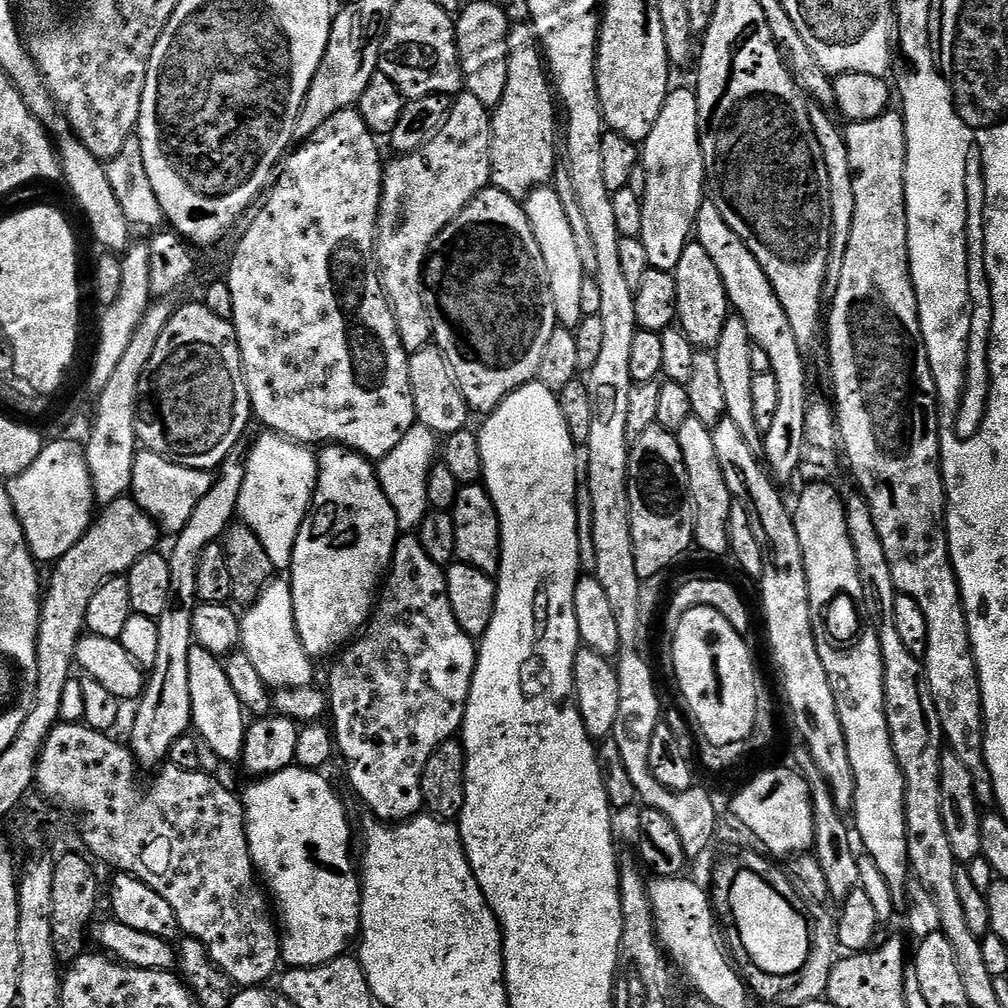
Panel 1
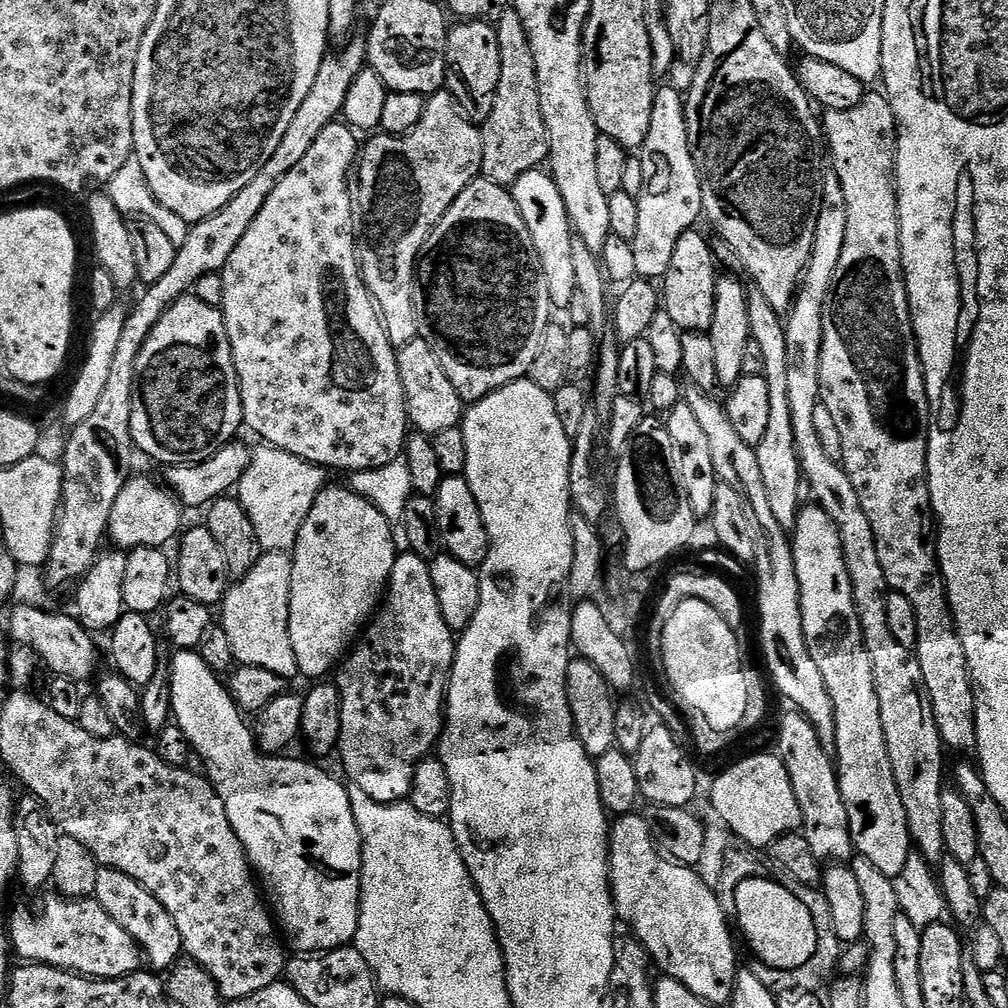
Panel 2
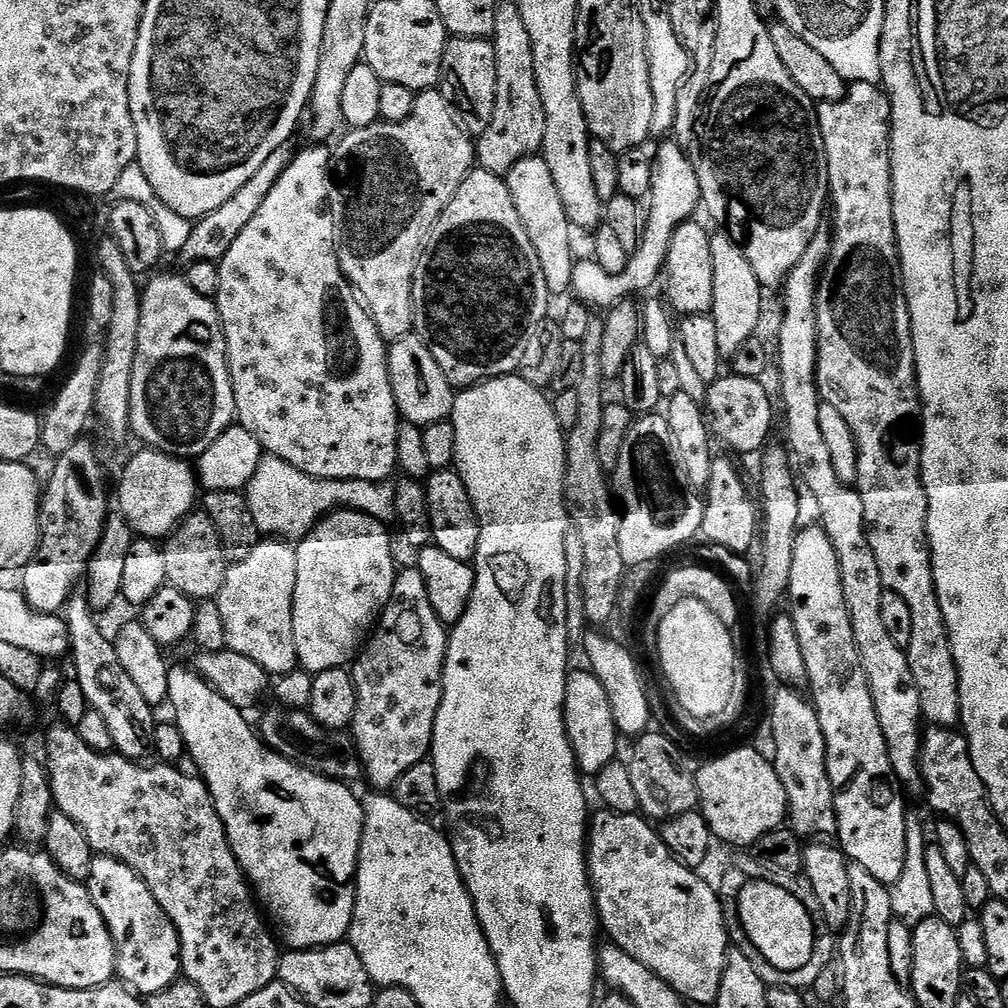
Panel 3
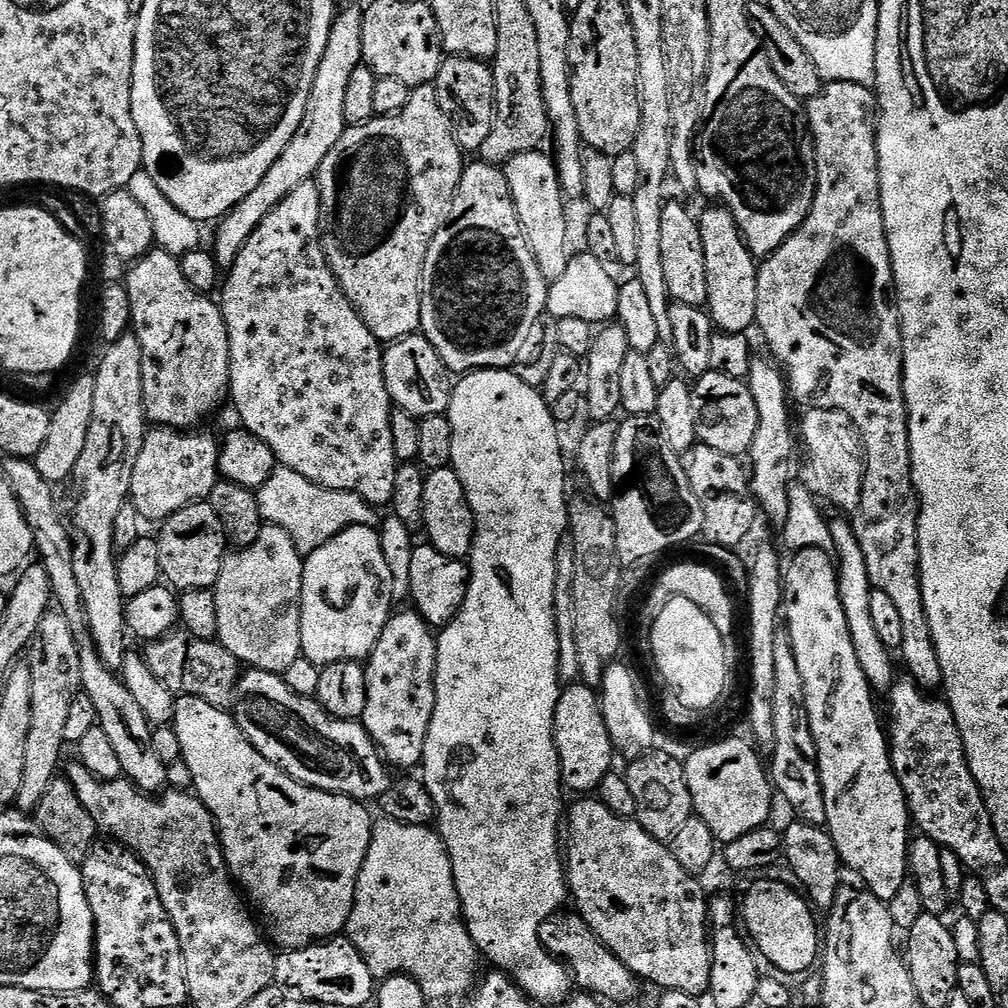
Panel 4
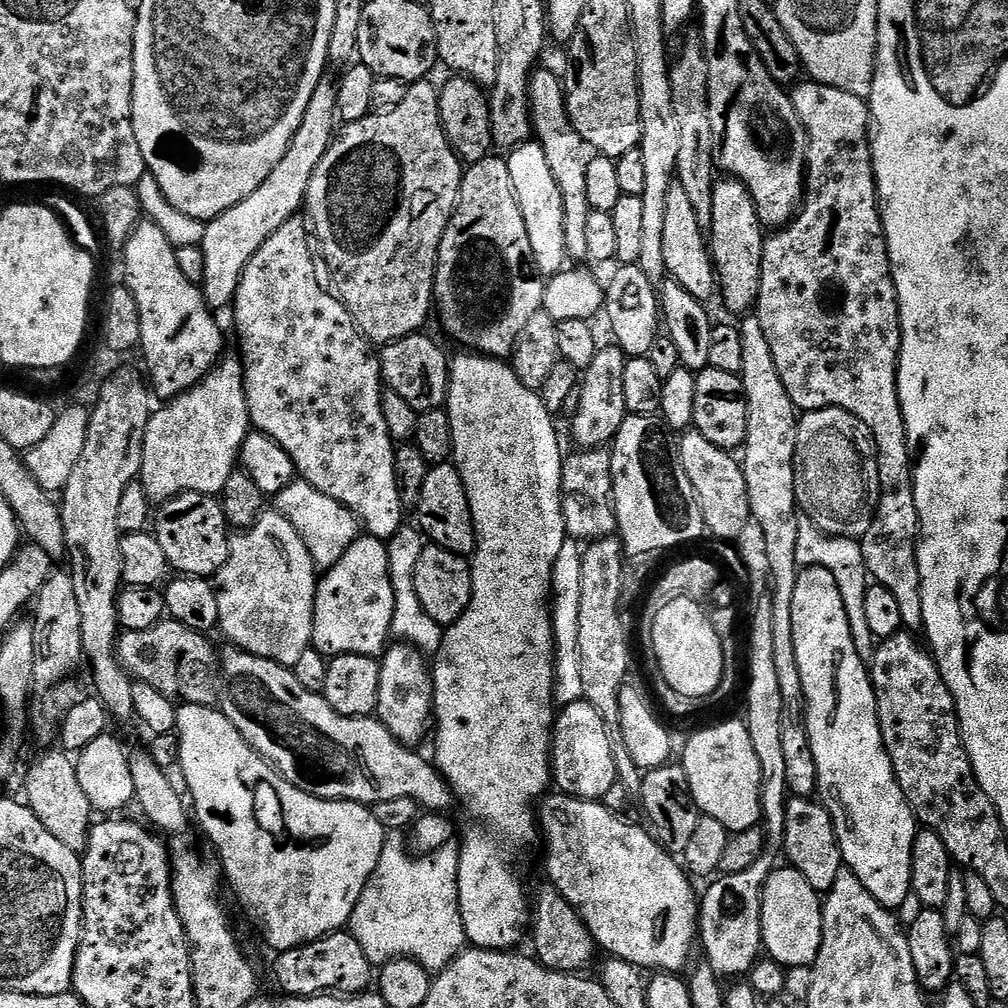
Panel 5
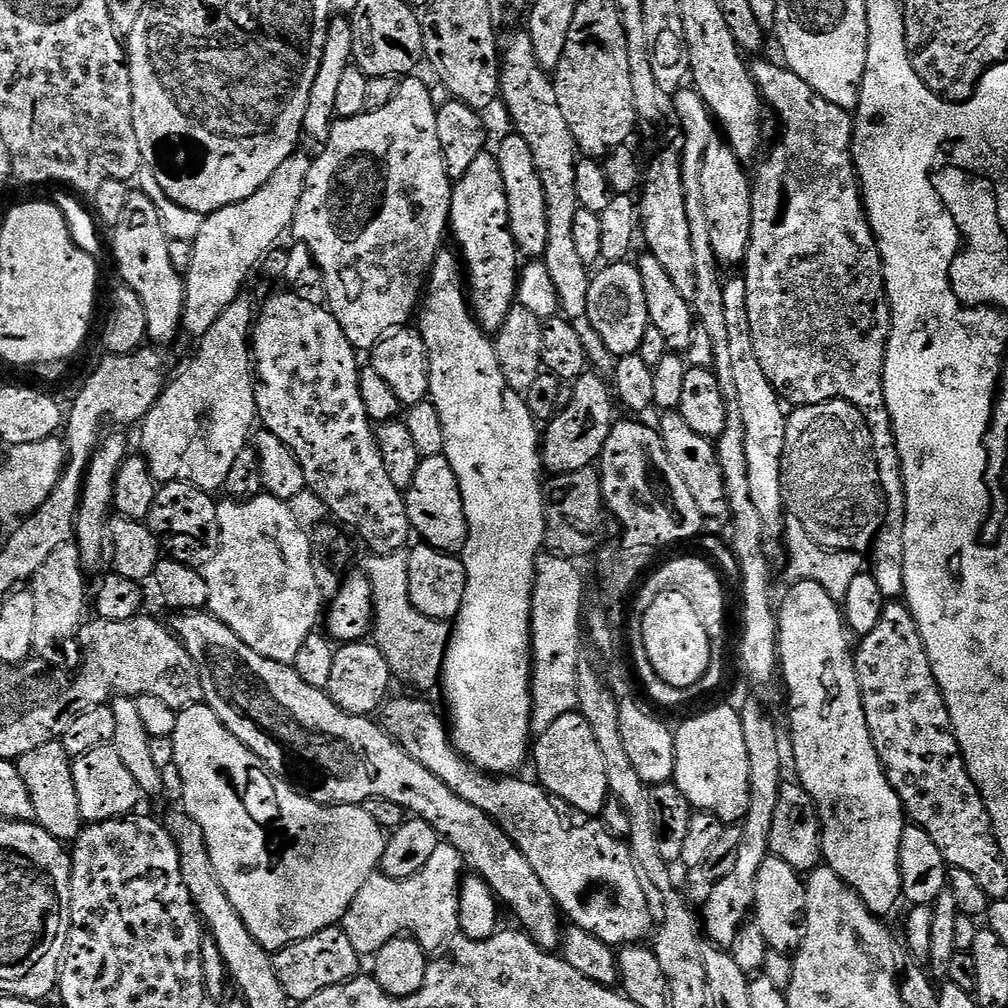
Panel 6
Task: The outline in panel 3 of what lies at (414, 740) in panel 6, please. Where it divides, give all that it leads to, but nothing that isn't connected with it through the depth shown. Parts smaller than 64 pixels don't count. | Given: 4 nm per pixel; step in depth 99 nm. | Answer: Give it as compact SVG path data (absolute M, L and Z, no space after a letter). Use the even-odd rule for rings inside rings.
M603 815L591 817L587 853L588 874L596 894L596 911L602 917L606 936L608 932L607 939L642 962L642 966L654 970L654 974L665 980L685 1001L715 1005L730 951L717 889L713 885L711 888L700 877L699 871L676 859L662 842L659 831L643 815Z

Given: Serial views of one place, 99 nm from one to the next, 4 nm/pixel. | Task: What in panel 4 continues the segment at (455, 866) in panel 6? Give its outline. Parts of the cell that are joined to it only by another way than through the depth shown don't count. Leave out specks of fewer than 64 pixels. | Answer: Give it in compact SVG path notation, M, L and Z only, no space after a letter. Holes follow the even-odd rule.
M380 818L373 823L372 841L358 874L354 906L350 910L346 938L362 954L370 974L377 978L406 974L422 986L429 1001L464 998L478 983L476 967L482 957L464 925L460 895L452 880L452 863L439 831Z

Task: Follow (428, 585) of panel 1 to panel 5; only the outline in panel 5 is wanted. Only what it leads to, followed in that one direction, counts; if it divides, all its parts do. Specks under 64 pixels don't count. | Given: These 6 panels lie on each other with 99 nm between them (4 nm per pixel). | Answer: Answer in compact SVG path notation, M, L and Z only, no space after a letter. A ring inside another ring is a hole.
M407 642L393 643L380 660L378 706L374 716L400 744L420 746L416 744L422 743L424 735L430 732L430 721L434 716L432 673L424 661L425 657L420 650Z

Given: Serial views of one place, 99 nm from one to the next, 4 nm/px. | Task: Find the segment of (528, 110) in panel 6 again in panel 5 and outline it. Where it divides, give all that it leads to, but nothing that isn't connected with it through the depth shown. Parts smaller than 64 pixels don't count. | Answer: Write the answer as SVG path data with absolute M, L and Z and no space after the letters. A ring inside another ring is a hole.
M543 66L537 67L533 71L532 77L528 80L528 105L530 106L530 114L532 115L532 135L535 143L540 144L542 154L546 154L546 162L550 166L550 170L558 182L558 190L562 194L564 227L569 233L583 233L584 223L590 211L588 199L586 198L586 178L584 177L586 174L586 163L583 159L580 160L580 151L585 151L586 145L584 139L574 130L574 126L568 117L561 77L559 75L555 76L548 68L543 68Z

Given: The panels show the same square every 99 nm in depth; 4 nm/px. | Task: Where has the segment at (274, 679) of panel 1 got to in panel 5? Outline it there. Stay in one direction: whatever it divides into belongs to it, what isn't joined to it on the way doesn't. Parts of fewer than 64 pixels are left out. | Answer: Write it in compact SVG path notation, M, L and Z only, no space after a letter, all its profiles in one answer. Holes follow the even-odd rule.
M265 510L260 513L260 517L254 522L252 528L245 528L237 531L235 535L228 541L228 557L226 562L222 562L222 566L216 572L214 577L214 587L216 589L216 598L218 600L218 614L220 622L219 631L224 631L224 636L241 652L249 652L255 656L261 656L267 660L278 662L283 668L292 669L298 662L298 658L302 658L302 654L312 642L312 615L314 614L314 606L316 605L316 585L318 583L318 569L312 562L312 556L306 550L306 546L302 542L302 538L298 538L298 534L294 530L294 526L290 526L290 522L286 522L286 518L282 518L275 510Z

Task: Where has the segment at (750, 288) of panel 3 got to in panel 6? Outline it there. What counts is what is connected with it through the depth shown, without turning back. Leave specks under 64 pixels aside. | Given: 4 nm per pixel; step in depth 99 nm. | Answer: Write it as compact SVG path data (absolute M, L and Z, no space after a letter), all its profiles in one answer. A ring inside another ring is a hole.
M713 143L704 162L704 189L702 198L706 202L706 218L710 218L710 246L714 246L714 254L721 265L745 263L748 255L748 243L752 241L752 184L750 176L744 173L741 157L723 143Z

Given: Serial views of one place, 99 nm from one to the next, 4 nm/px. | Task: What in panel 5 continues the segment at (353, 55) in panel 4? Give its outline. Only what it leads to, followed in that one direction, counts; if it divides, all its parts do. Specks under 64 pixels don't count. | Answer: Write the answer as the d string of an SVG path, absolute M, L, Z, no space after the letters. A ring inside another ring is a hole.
M321 82L310 94L310 106L306 106L306 114L302 114L302 122L278 166L272 173L242 202L238 202L230 210L207 221L204 225L204 241L199 244L205 256L205 274L202 281L204 301L209 308L227 309L236 299L240 275L244 268L258 254L258 246L278 230L287 220L297 215L296 211L304 208L304 199L308 193L308 183L326 150L332 145L338 132L338 117L336 115L335 83Z

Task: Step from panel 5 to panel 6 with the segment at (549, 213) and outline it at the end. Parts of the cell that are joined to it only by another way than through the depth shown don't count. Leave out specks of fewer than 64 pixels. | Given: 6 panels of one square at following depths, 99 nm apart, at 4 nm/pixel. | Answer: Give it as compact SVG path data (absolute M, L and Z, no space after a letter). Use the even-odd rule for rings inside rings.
M509 134L500 144L500 152L495 153L498 166L502 170L502 182L508 203L508 228L516 242L521 257L536 262L548 250L548 199L542 182L534 166L534 154L526 146L526 138Z

